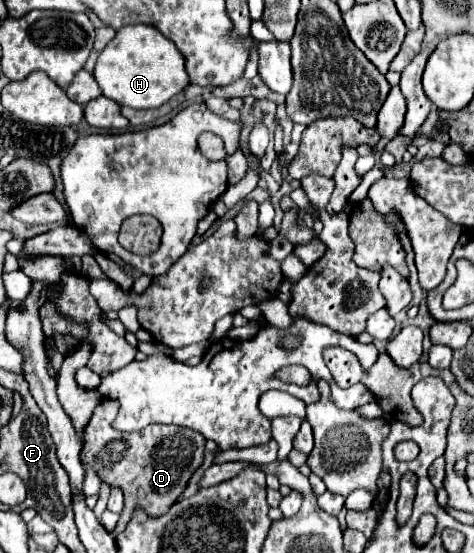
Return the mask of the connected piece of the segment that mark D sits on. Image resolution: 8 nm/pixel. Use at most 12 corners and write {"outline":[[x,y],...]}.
{"outline":[[102,402],[84,430],[86,462],[134,506],[166,514],[202,466],[196,430],[112,426]]}

